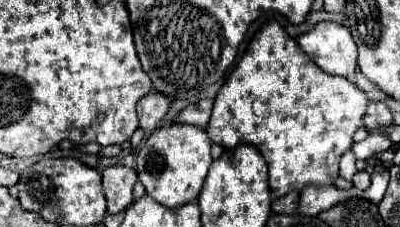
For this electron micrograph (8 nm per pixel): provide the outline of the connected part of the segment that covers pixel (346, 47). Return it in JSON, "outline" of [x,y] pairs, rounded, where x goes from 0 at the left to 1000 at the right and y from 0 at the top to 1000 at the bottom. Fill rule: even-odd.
{"outline":[[[798,93],[743,163],[748,207],[823,330],[878,339],[893,295],[893,207],[873,128],[838,93]]]}

